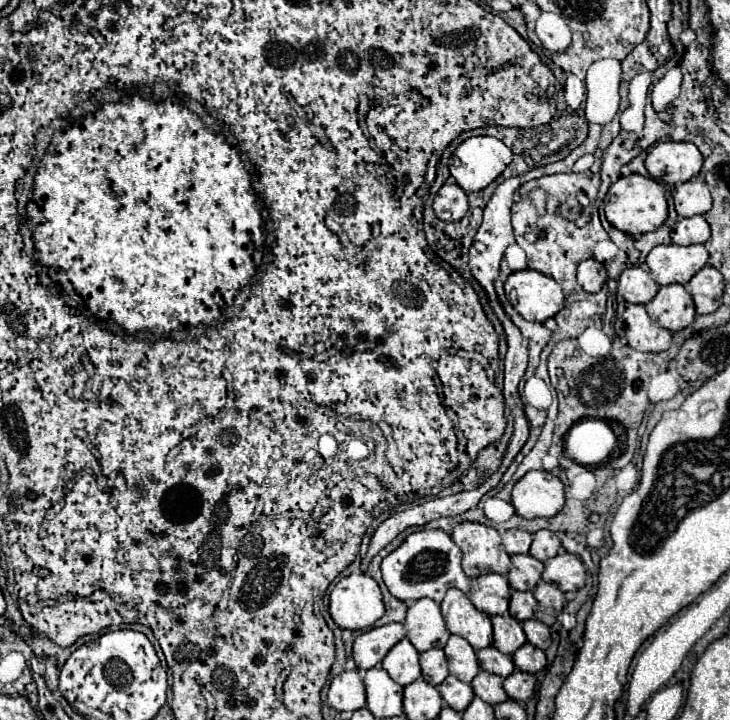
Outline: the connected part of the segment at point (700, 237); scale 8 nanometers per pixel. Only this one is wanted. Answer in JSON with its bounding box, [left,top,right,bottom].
[670,216,710,246]

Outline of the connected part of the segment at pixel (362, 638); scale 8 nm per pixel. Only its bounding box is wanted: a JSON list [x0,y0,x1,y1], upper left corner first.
[352,624,406,670]

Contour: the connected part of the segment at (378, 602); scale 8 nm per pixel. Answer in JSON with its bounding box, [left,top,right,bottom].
[330,572,384,630]

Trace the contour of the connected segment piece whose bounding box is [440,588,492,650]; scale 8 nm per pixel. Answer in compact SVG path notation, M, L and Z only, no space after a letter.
M450 588L440 604L446 628L452 634L466 638L474 650L492 644L492 624L490 616L476 610L464 592Z

